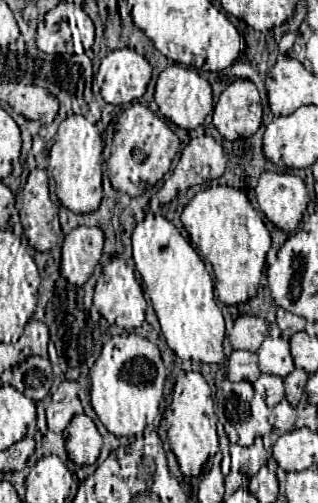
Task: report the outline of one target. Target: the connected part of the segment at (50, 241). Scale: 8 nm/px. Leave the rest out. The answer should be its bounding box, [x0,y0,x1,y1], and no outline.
[16,169,62,251]

